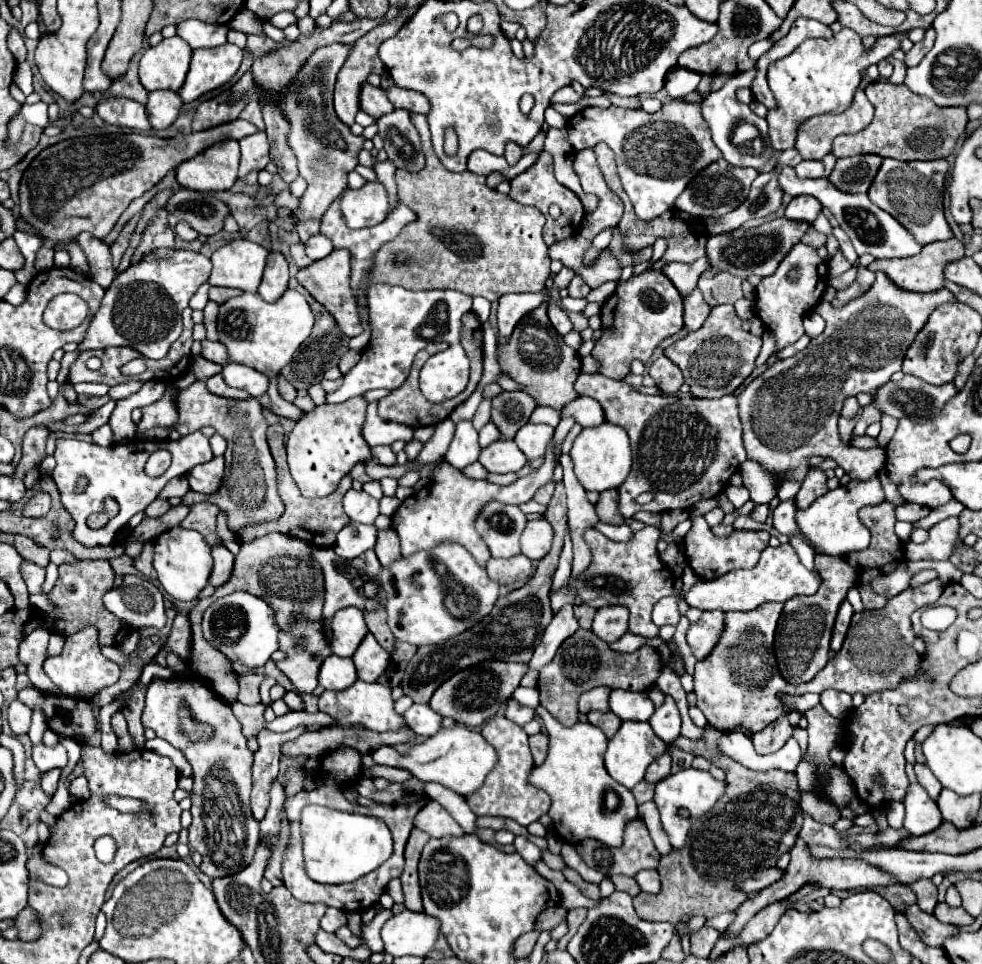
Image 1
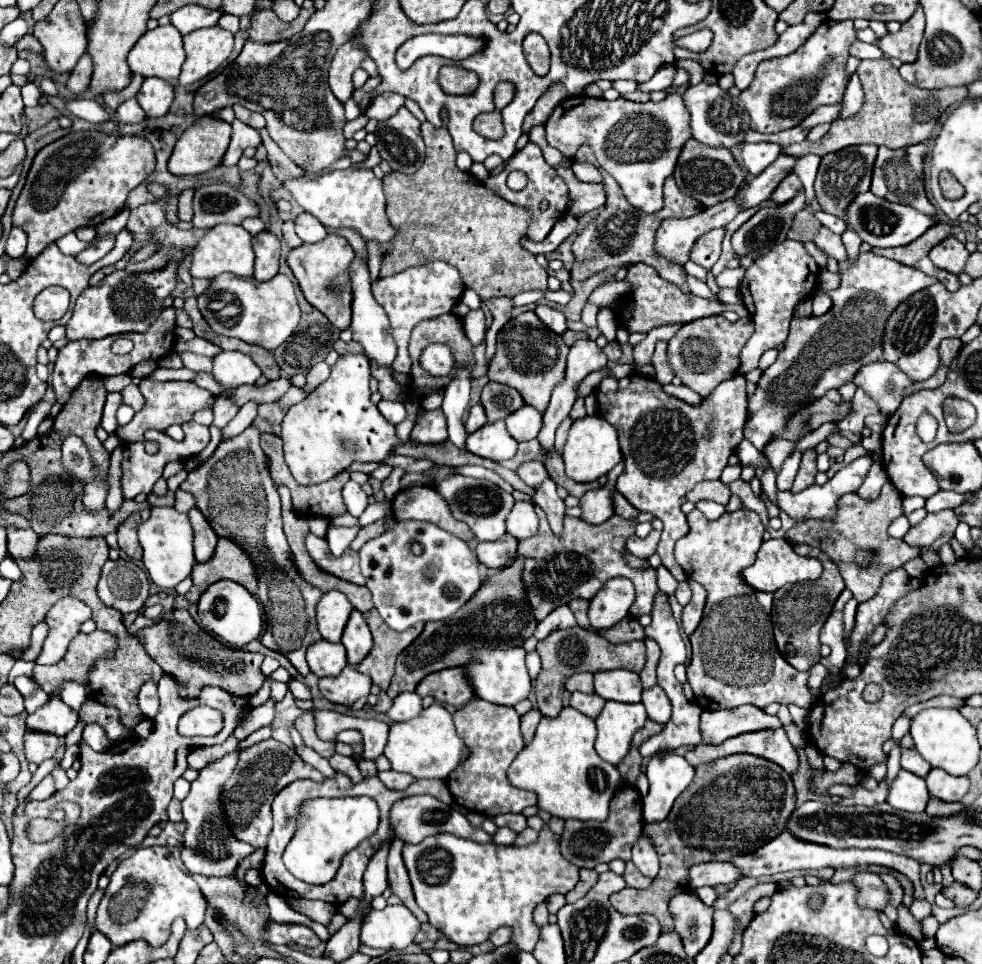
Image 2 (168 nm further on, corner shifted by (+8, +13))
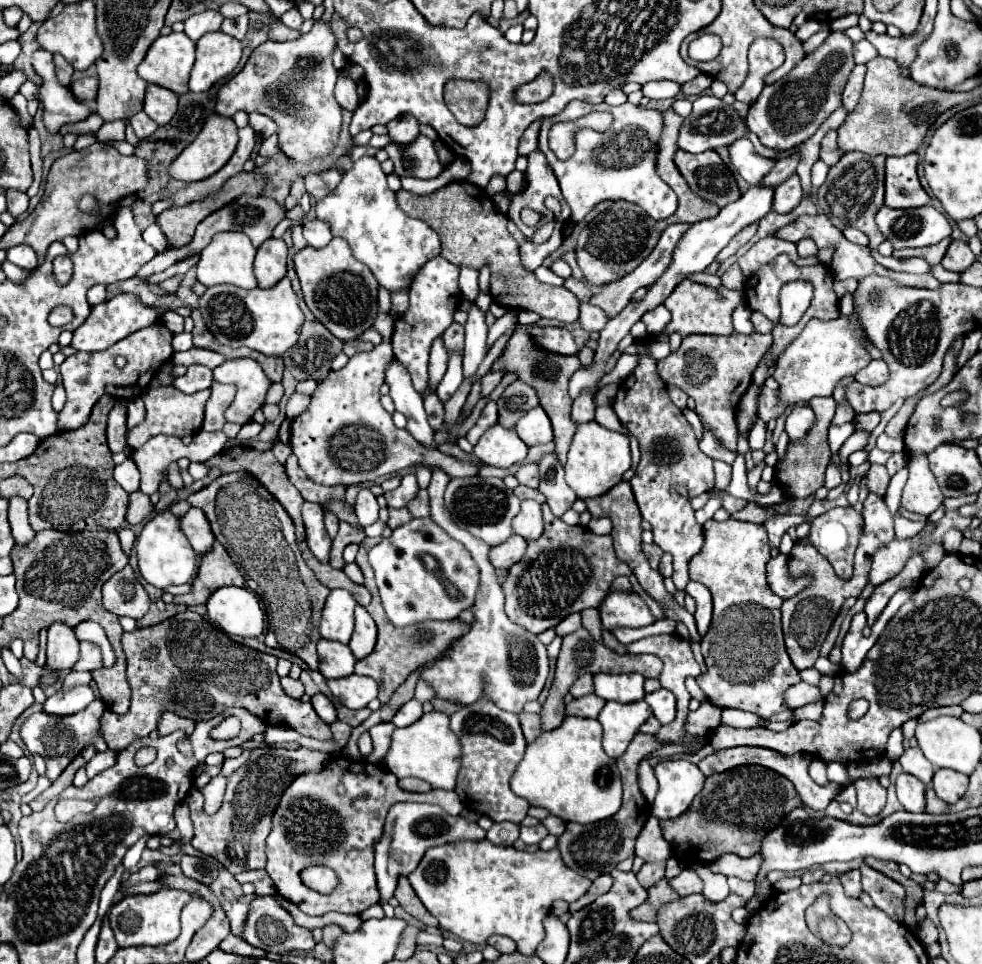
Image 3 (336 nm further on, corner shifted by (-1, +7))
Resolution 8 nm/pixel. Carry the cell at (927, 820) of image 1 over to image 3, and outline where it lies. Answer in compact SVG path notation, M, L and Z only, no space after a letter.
M911 774L897 776L897 798L907 812L925 812L925 790L927 786Z

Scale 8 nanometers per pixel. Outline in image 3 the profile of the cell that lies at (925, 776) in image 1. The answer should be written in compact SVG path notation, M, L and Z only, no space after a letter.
M909 748L903 752L903 756L899 758L903 772L919 778L921 782L925 782L927 786L931 784L931 778L935 774L935 766L923 756L923 752L919 748Z

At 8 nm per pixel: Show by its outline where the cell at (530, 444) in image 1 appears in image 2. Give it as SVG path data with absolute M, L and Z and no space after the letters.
M524 404L520 410L512 412L506 418L506 428L508 428L510 436L518 442L532 440L538 436L540 428L542 428L542 414L534 406Z

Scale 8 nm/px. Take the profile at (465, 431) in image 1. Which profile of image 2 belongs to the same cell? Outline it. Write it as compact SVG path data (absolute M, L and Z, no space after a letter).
M460 364L456 366L456 376L450 380L450 384L446 386L446 396L442 402L442 410L448 418L448 438L458 446L464 448L464 440L466 440L466 430L462 424L462 416L468 408L468 400L470 400L470 370L466 366L460 368Z

